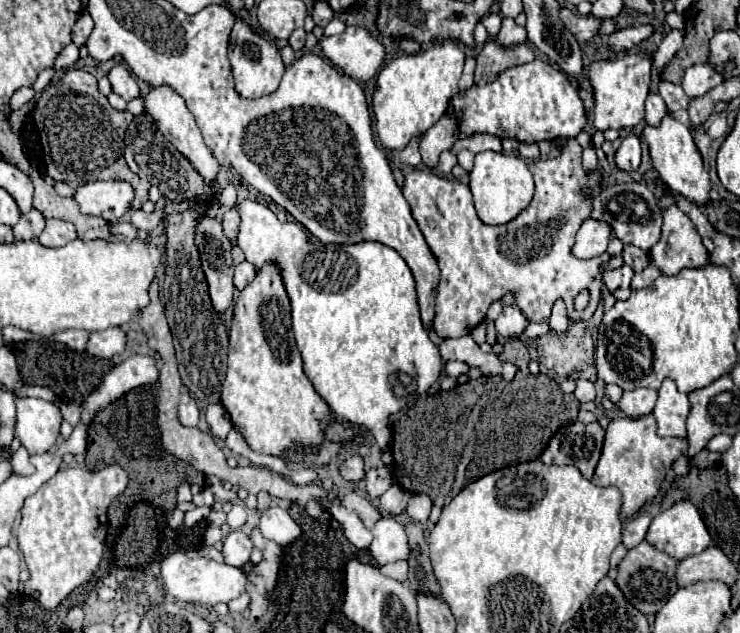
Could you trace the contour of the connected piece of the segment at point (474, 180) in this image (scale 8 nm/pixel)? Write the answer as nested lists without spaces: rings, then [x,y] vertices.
[[[481,151],[475,155],[475,165],[469,173],[469,187],[473,193],[473,203],[479,219],[485,225],[505,225],[519,211],[523,211],[533,199],[533,177],[527,163],[513,153]]]

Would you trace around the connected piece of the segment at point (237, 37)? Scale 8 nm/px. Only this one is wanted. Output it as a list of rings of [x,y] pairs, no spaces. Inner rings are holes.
[[[235,17],[235,25],[229,35],[229,61],[235,79],[235,91],[245,99],[255,99],[273,93],[279,87],[285,71],[277,47],[259,33],[255,33],[241,17]]]

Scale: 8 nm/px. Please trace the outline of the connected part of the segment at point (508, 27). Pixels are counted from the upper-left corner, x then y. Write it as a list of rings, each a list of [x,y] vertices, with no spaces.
[[[503,19],[503,27],[499,31],[499,35],[495,37],[495,41],[503,47],[513,47],[513,45],[519,45],[519,43],[525,43],[527,41],[527,33],[525,33],[525,27],[519,27],[513,19]]]

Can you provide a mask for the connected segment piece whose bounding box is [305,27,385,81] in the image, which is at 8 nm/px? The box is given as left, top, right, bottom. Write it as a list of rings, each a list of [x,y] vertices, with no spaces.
[[[347,27],[341,35],[323,37],[321,41],[317,41],[313,33],[307,33],[305,47],[311,51],[315,45],[321,45],[325,57],[337,69],[357,81],[369,81],[385,57],[383,45],[361,27]]]

